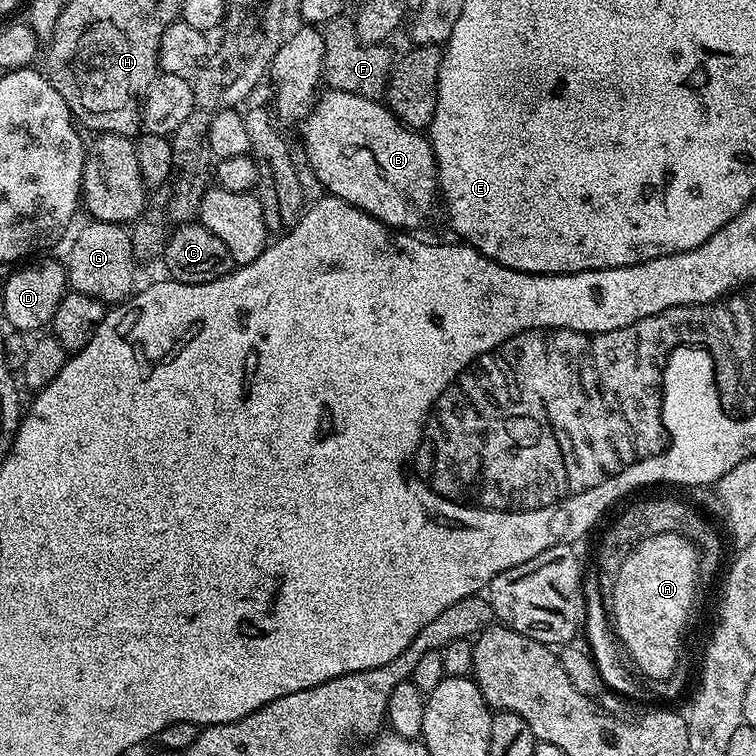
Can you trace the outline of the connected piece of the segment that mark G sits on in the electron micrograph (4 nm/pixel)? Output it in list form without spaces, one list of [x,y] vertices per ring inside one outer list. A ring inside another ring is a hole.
[[[92,220],[76,236],[66,259],[66,284],[71,291],[90,294],[116,306],[133,295],[132,288],[132,238],[127,227]]]

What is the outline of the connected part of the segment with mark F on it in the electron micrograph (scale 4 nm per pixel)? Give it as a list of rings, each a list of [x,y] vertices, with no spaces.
[[[347,15],[339,16],[323,25],[324,75],[323,83],[329,89],[337,88],[359,96],[383,97],[388,87],[388,74],[392,70],[394,55],[384,44],[362,44],[356,36],[356,25]]]

